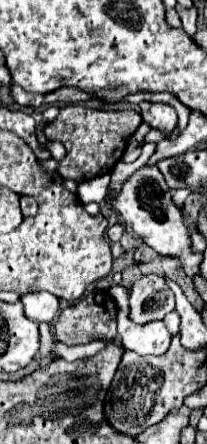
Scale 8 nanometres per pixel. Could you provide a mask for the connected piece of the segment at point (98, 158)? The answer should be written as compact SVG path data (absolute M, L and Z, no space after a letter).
M66 106L60 110L58 118L46 124L44 134L48 140L58 140L64 144L68 160L58 162L58 172L62 178L84 182L102 174L110 174L116 162L124 156L128 138L138 130L142 118L134 110L94 110L84 106Z

